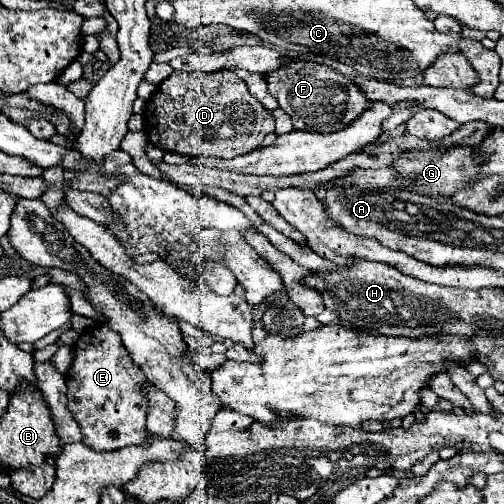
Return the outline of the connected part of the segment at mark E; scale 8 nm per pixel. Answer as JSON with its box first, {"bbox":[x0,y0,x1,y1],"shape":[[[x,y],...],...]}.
{"bbox":[65,324,151,450],"shape":[[[101,324],[95,326],[79,336],[73,344],[73,366],[65,374],[67,380],[67,410],[73,414],[75,422],[81,428],[83,442],[93,450],[119,450],[123,446],[145,442],[147,438],[147,412],[149,412],[149,398],[143,394],[143,386],[151,384],[143,370],[133,362],[131,354],[121,342],[121,336],[113,332],[109,326]]]}

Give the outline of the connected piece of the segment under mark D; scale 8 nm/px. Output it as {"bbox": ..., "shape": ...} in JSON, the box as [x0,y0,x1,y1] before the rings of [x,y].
{"bbox":[143,70,275,156],"shape":[[[231,70],[215,74],[173,72],[147,100],[143,116],[151,144],[185,156],[241,156],[261,146],[263,138],[275,132],[273,114],[251,96],[247,84]]]}

